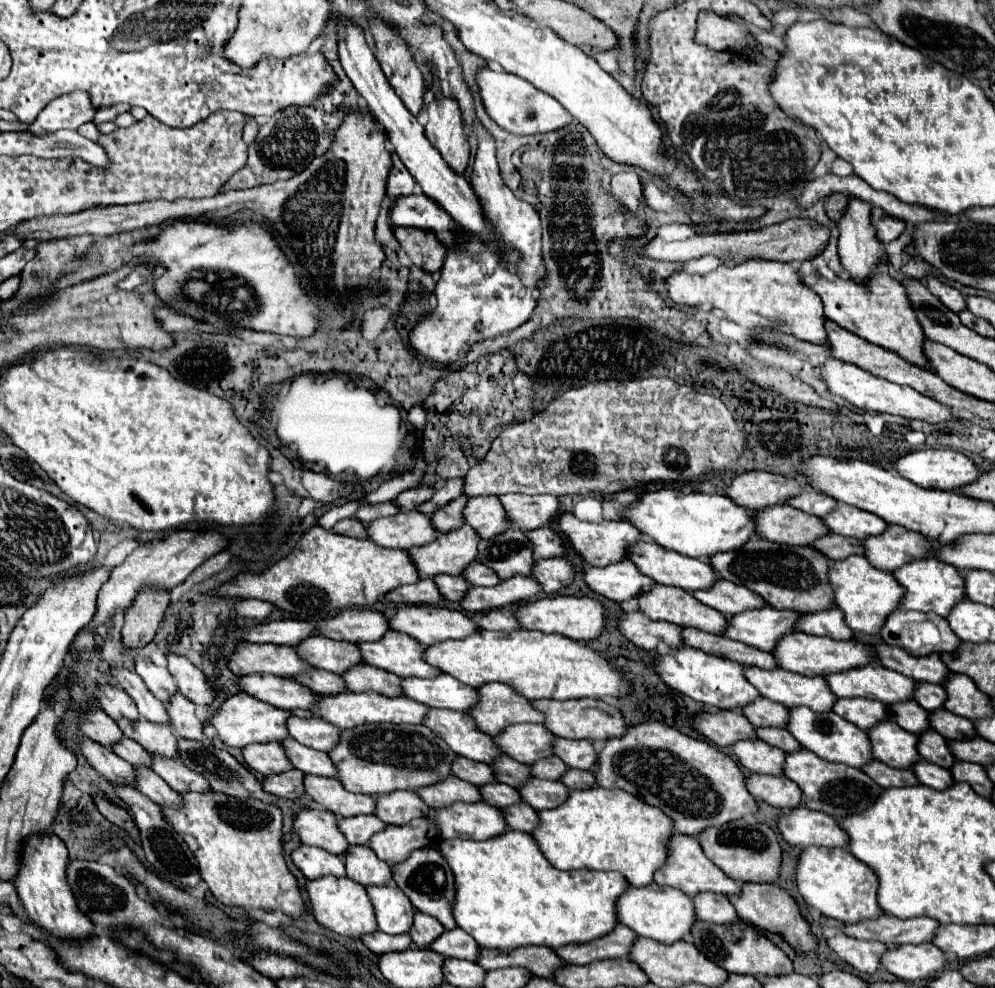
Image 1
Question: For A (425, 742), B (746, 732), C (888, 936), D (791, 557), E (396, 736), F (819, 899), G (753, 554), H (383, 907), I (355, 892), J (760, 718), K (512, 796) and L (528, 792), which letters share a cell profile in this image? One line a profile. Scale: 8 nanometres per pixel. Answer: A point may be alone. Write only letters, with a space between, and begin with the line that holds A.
A E
B
C
D G
F
H
I
J
K
L

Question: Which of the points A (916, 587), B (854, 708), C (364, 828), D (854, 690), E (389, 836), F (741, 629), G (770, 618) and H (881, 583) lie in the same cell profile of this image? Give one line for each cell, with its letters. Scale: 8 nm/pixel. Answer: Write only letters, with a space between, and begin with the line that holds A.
A
B
C
D
E
F G
H

